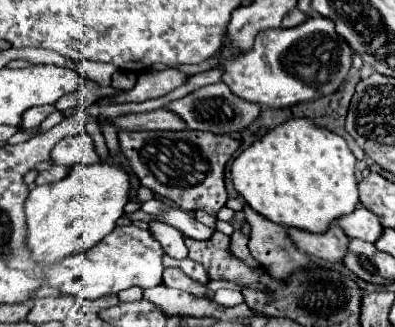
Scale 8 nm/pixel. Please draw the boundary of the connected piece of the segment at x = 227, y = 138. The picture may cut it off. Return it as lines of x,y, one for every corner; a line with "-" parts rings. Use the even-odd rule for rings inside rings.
119,131
119,145
133,173
139,177
141,185
149,187
163,199
171,199
177,207
185,211
203,209
217,215
227,201
227,191
223,183
223,169
229,157
239,147
231,135
215,135
209,131

